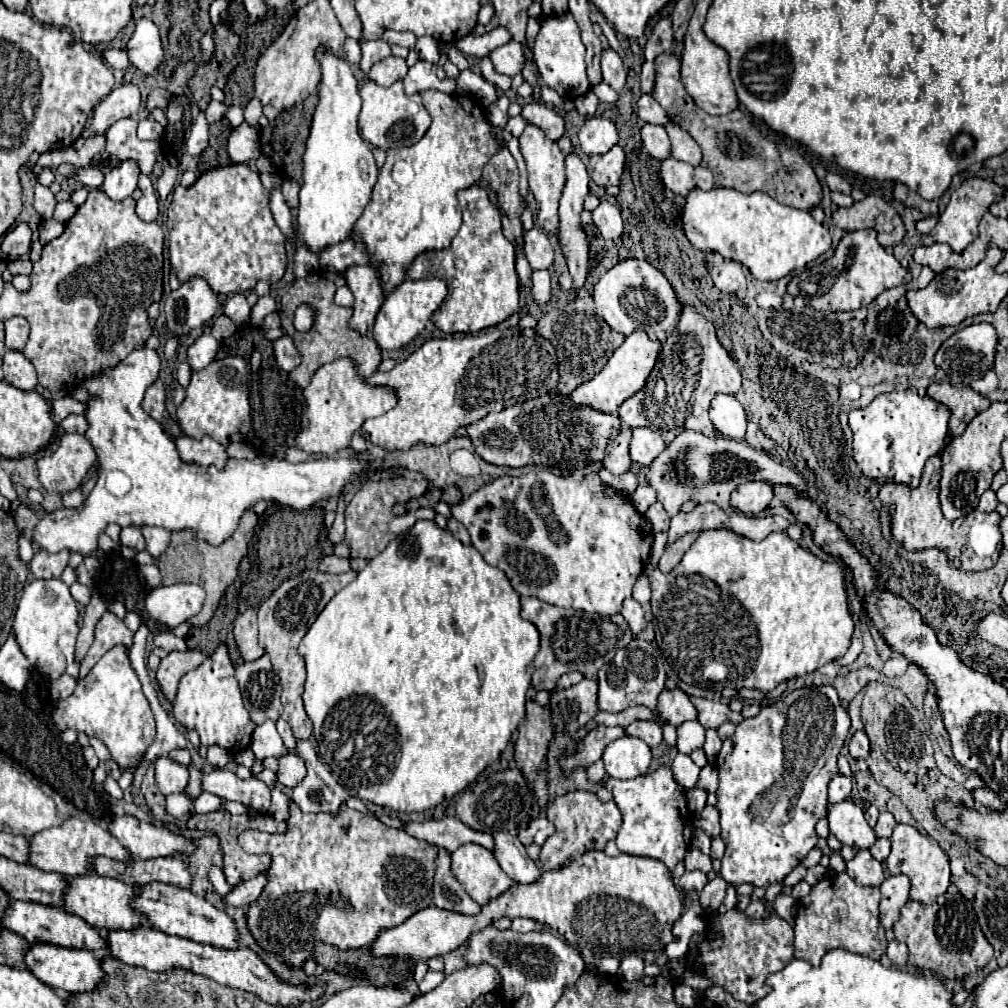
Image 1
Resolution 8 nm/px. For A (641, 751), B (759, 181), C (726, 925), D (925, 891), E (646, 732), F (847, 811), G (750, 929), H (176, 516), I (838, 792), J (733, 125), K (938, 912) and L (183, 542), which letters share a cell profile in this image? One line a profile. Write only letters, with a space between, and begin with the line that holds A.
A
B J
C G
D
E
F
H
I
K
L

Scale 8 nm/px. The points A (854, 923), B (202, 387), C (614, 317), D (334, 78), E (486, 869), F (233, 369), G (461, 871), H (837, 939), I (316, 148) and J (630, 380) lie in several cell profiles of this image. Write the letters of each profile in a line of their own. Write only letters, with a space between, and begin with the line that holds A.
A H
B F
C
D I
E G
J

